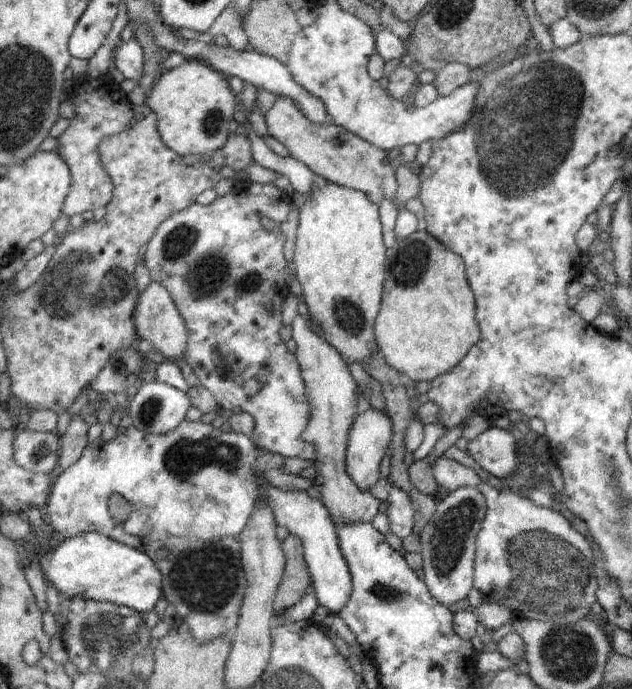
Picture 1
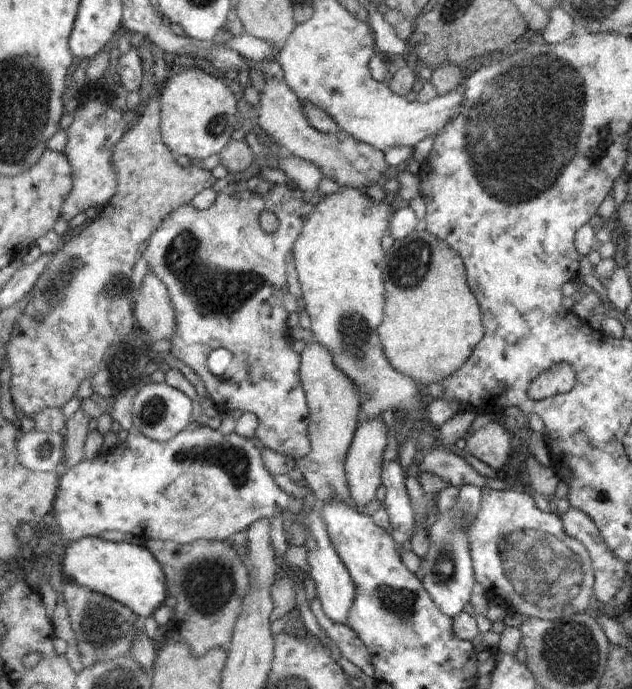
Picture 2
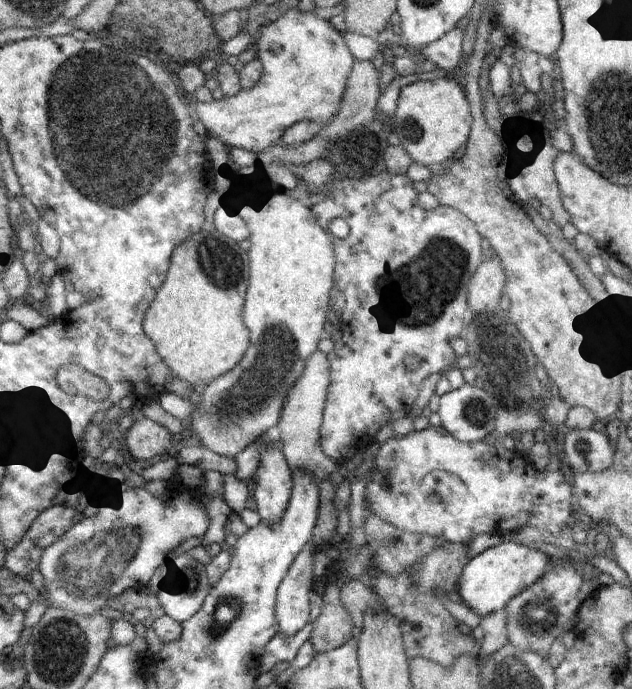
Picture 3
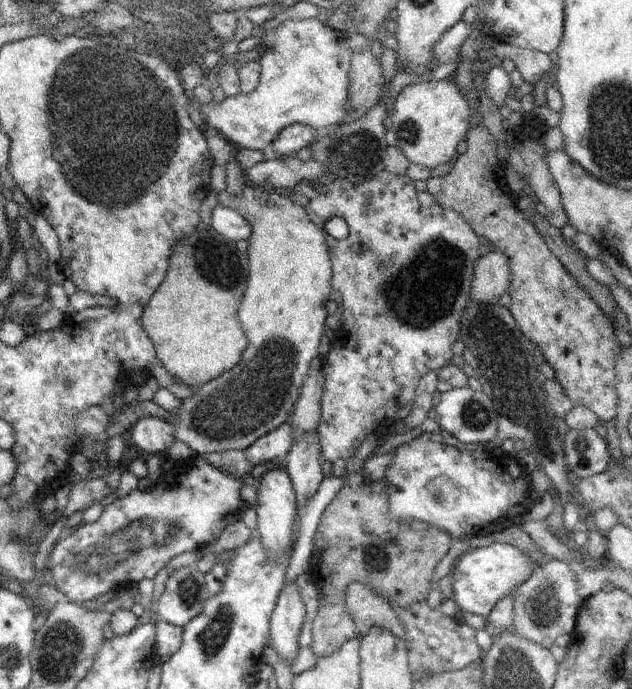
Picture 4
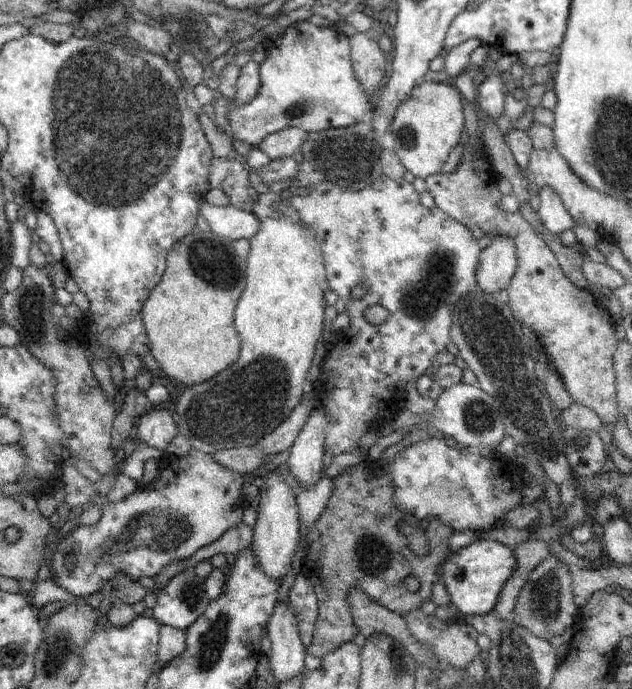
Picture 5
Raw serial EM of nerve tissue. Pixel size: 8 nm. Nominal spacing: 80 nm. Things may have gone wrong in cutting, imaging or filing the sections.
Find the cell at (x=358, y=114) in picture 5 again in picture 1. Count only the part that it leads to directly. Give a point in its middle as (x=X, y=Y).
(x=329, y=59)

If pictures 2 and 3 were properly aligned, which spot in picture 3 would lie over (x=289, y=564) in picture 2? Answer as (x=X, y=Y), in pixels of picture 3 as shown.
(x=342, y=564)

